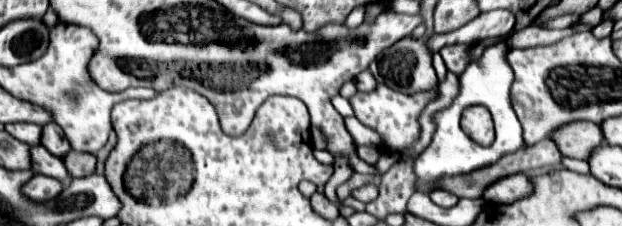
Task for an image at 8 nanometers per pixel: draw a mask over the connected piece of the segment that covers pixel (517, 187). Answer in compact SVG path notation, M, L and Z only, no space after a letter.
M510 174L500 180L496 180L492 186L488 186L482 194L486 202L498 202L498 204L512 204L524 194L530 194L530 180L526 174Z

